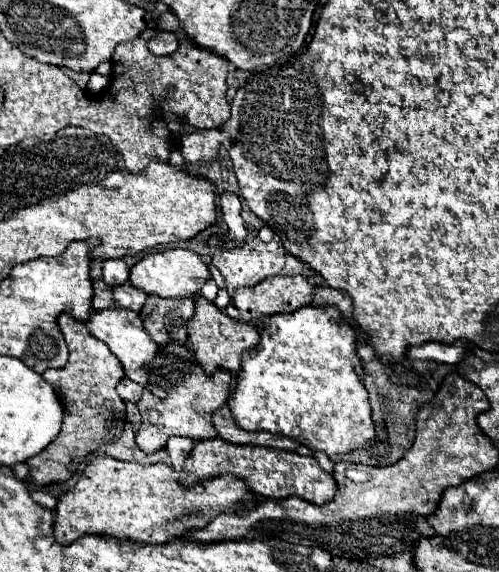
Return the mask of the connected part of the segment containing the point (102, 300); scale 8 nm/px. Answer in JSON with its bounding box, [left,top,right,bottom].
[92,280,114,310]

